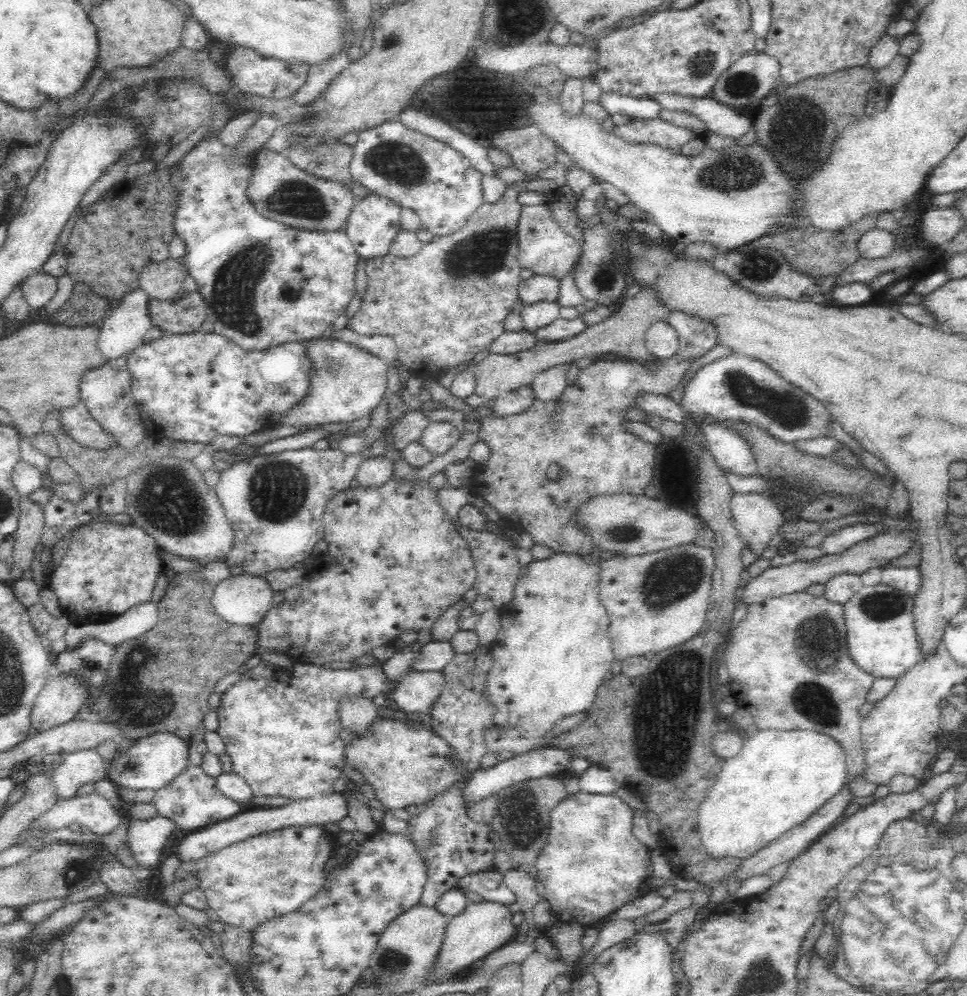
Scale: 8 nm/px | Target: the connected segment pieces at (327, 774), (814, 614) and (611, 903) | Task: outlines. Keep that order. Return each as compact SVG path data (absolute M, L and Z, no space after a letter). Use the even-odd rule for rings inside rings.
M379 659L370 666L360 665L360 668L350 670L333 670L300 663L278 667L262 660L241 674L242 678L221 695L221 704L214 709L219 719L215 732L220 734L226 744L226 754L232 760L232 771L248 781L252 796L281 796L296 800L334 790L334 780L342 777L342 768L346 765L346 744L338 739L337 731L340 724L340 698L350 693L372 699L389 691L384 662Z
M806 590L781 594L772 598L762 599L760 602L748 604L746 616L738 623L737 627L733 628L729 639L724 644L723 651L724 664L726 664L726 672L729 676L729 688L734 699L741 705L742 708L750 712L756 725L759 729L780 729L780 730L812 730L819 734L830 736L838 745L842 747L844 755L846 755L845 763L847 764L847 780L852 781L852 791L854 796L872 796L874 790L878 788L878 784L867 784L861 780L861 772L863 771L864 750L862 749L861 738L861 723L863 718L860 716L860 708L866 703L868 690L872 687L875 680L870 674L858 669L847 653L845 643L846 625L843 618L843 605L835 602L830 602L824 597L814 597ZM860 776L860 786L855 785L855 778Z
M580 790L568 795L551 813L548 844L542 848L536 861L536 878L545 887L546 900L552 914L560 922L578 922L592 925L622 908L624 904L642 898L651 890L648 874L650 848L641 843L632 832L633 809L620 797L612 794L590 794Z

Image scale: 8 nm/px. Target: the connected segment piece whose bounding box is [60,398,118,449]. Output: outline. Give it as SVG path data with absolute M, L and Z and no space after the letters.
M82 398L71 407L62 409L62 427L80 444L96 449L111 449L118 444L112 431L102 427L98 419L94 419Z

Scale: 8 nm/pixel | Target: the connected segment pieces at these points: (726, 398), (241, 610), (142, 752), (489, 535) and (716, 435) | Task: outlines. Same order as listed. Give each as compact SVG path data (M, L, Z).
M738 353L700 367L686 384L680 404L684 411L694 416L708 415L716 420L746 422L793 445L794 442L830 437L835 422L826 403L802 387L786 382L766 363Z
M237 574L219 580L213 586L210 603L217 615L227 623L238 626L254 626L260 624L273 606L272 596L275 591L264 576Z
M177 732L150 734L134 741L126 753L117 756L108 770L108 779L116 786L124 786L134 791L157 791L190 764L188 757L191 746L189 740L181 738Z
M462 525L456 527L456 531L468 543L474 563L476 576L471 588L474 588L478 595L487 596L496 608L502 608L511 599L521 568L515 555L515 549L510 546L511 542L497 537L492 532L475 532L474 530L468 530L466 526L462 527Z
M703 424L701 431L722 471L742 477L758 474L759 469L750 445L740 434L719 424Z

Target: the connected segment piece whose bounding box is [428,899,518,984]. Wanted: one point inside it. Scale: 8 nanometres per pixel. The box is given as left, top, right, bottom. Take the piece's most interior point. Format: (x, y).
(482, 927)

